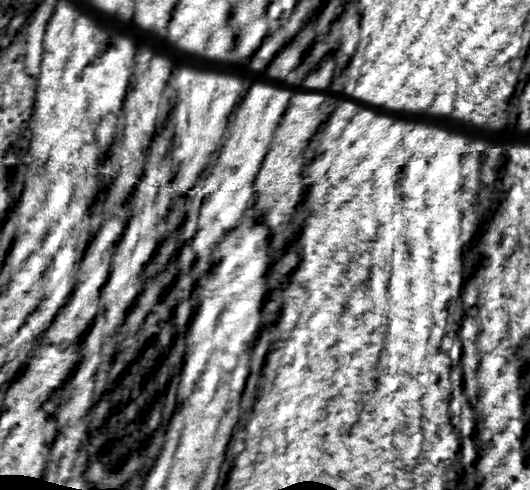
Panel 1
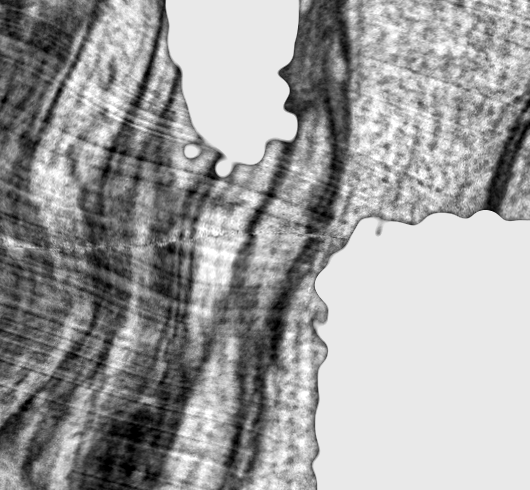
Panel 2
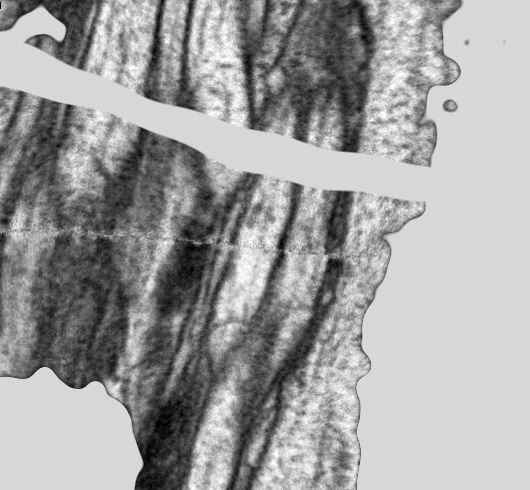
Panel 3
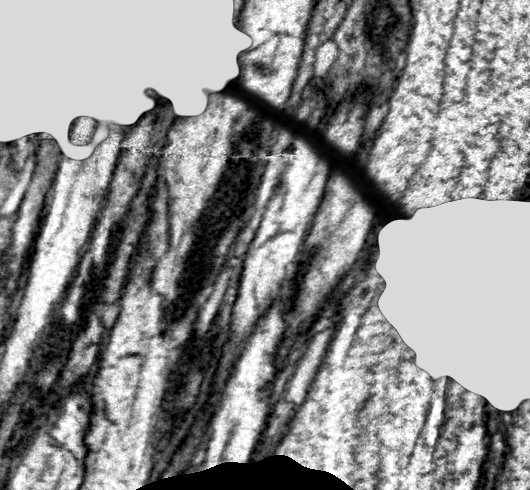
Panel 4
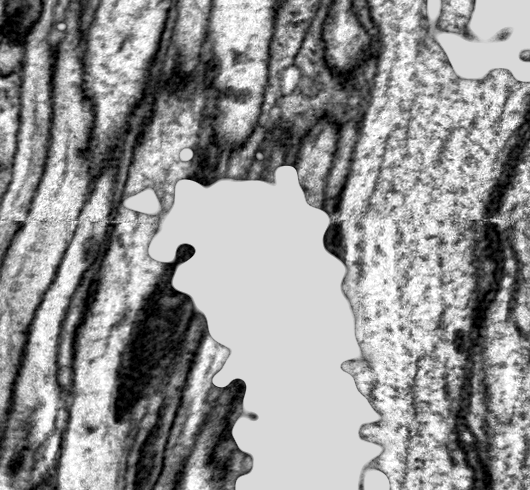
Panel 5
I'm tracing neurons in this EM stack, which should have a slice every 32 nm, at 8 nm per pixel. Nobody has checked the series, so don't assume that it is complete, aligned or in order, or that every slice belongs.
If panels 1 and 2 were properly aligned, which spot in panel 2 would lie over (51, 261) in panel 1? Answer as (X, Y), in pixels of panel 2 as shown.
(61, 331)

